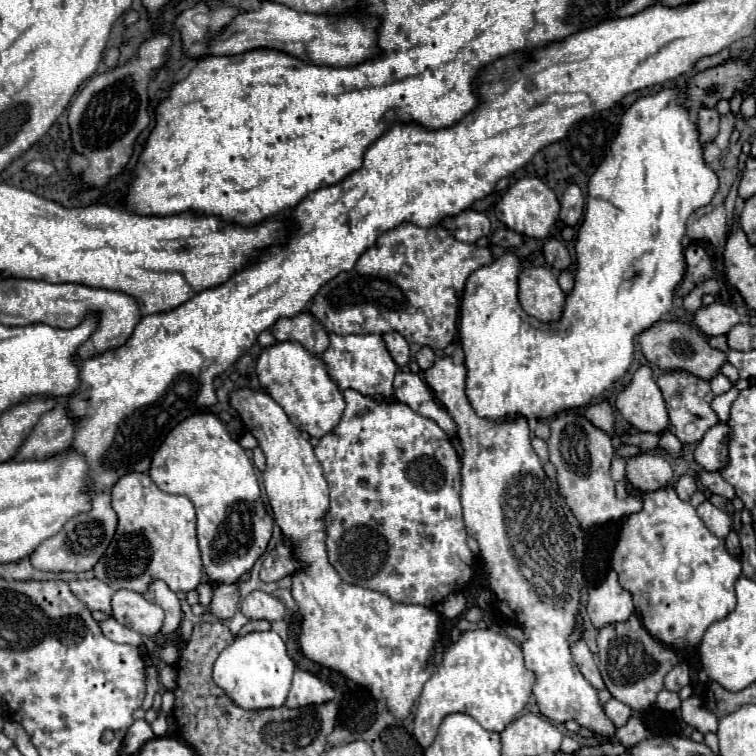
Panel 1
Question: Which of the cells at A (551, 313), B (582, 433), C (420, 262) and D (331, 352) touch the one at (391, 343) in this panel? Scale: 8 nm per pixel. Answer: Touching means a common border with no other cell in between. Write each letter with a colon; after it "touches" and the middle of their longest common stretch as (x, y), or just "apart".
A: apart
B: apart
C: touches (399, 333)
D: touches (389, 353)

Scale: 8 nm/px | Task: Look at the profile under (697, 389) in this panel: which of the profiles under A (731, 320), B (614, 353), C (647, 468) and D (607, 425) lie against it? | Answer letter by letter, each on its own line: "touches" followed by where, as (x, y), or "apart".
A: apart
B: apart
C: apart
D: apart

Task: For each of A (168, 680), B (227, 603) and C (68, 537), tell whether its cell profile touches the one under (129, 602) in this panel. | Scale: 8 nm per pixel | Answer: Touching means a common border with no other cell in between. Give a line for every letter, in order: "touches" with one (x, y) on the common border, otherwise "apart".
A: apart
B: apart
C: apart

